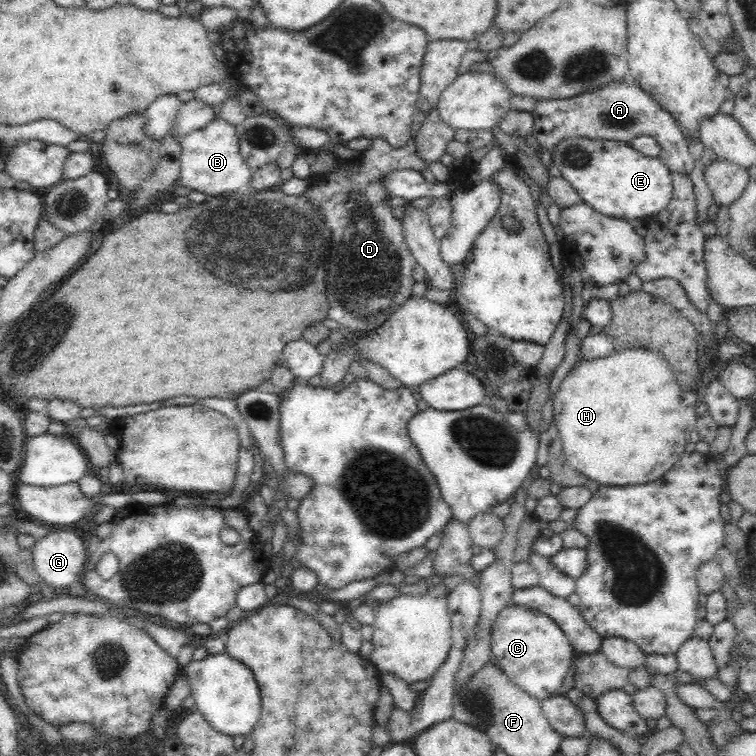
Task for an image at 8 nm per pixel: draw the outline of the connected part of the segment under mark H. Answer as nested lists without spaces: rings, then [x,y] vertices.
[[[632,348],[610,356],[581,359],[561,381],[552,410],[568,465],[601,485],[624,487],[657,480],[672,468],[691,442],[690,432],[696,429],[698,403],[696,390],[680,390],[668,362],[658,353]]]

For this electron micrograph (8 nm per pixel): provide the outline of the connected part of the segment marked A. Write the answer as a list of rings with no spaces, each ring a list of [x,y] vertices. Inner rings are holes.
[[[631,75],[604,86],[583,92],[576,97],[561,99],[537,99],[530,140],[544,146],[548,152],[564,138],[586,137],[629,143],[633,138],[646,135],[654,138],[661,148],[659,159],[674,172],[691,174],[695,167],[695,155],[689,150],[684,133],[674,119],[650,96]]]

